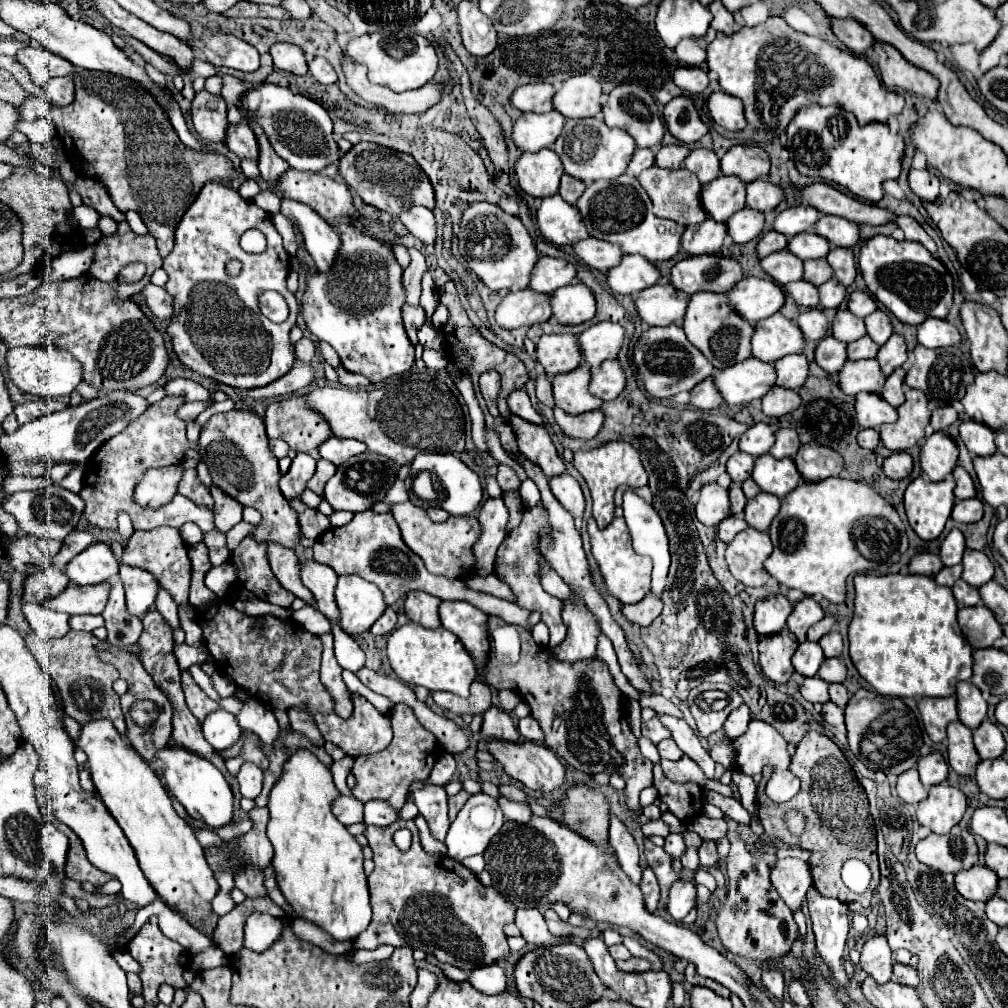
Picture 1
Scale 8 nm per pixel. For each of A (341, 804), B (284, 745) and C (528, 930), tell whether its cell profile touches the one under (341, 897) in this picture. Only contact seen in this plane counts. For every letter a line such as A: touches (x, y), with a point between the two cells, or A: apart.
A: touches (333, 813)
B: touches (282, 773)
C: apart

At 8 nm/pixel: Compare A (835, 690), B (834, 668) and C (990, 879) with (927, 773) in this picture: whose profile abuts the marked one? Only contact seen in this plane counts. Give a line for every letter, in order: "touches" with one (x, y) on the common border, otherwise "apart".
A: apart
B: apart
C: apart

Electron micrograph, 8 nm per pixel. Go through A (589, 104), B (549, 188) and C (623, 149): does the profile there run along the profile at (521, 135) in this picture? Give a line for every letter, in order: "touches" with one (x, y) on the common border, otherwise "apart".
A: touches (560, 113)
B: touches (536, 151)
C: touches (559, 134)

